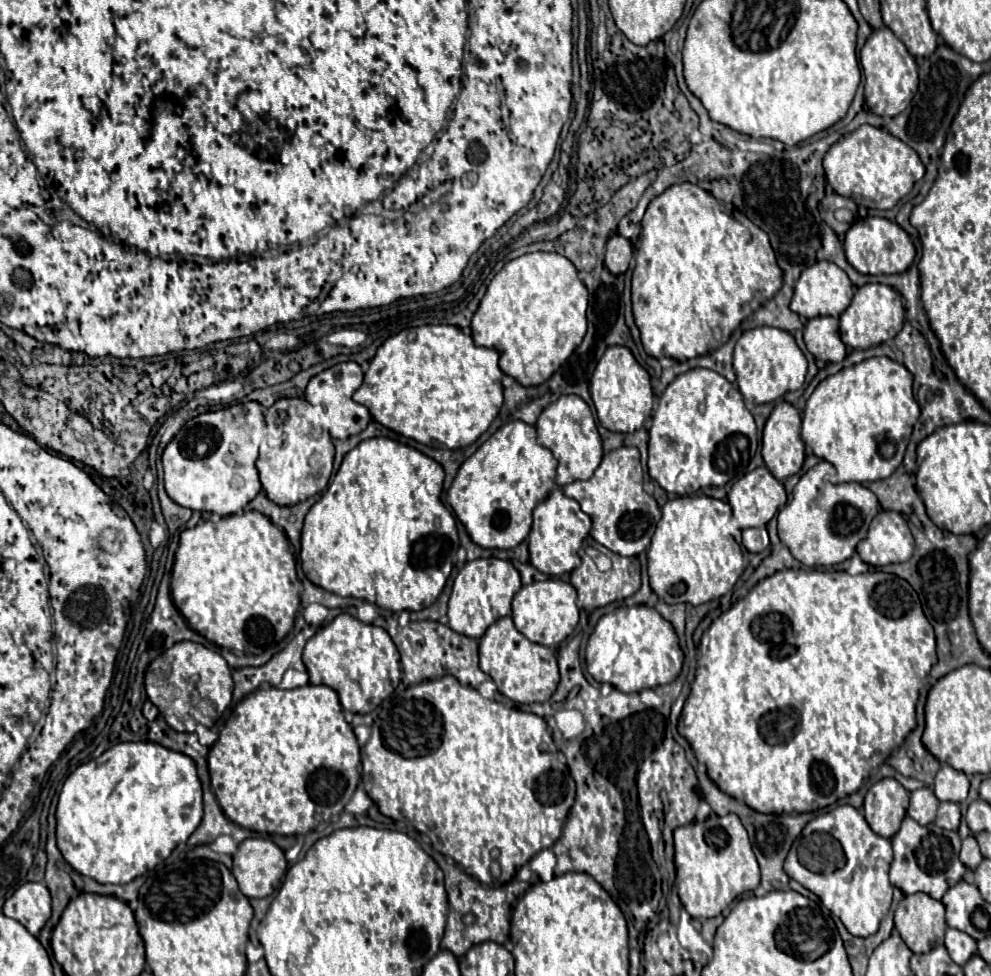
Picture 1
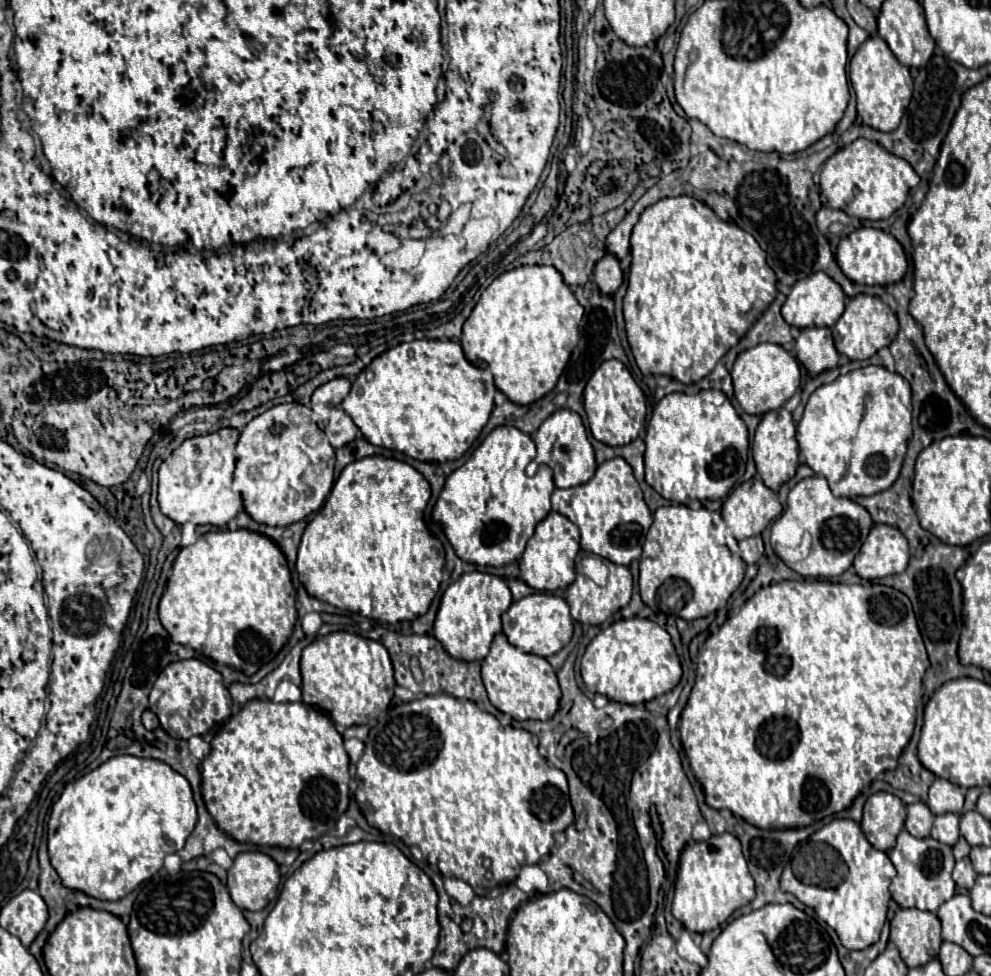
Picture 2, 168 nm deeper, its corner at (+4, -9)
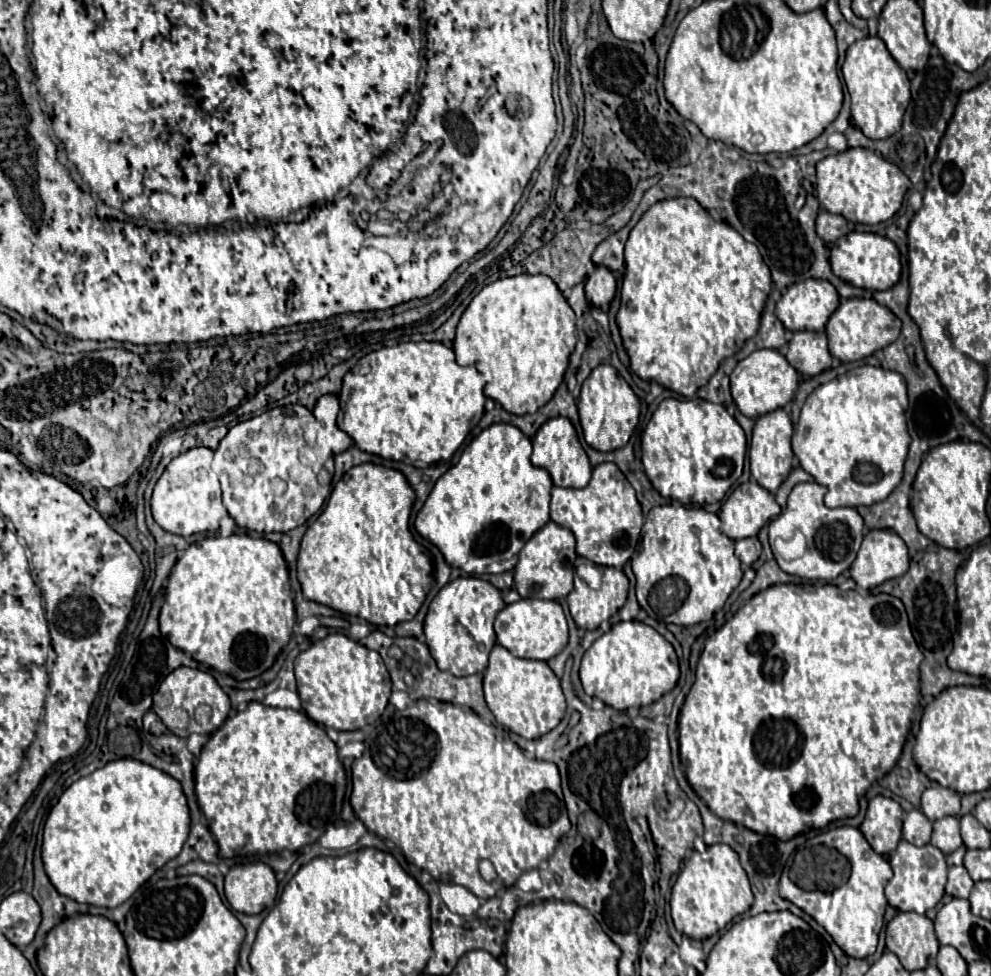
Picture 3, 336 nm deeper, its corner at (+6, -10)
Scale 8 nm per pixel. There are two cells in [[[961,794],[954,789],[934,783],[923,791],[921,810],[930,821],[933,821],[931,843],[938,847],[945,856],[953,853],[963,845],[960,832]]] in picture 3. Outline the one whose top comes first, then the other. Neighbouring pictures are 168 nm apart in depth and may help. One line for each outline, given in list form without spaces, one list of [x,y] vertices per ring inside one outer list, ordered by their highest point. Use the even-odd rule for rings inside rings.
[[[934,783],[923,791],[921,810],[930,821],[942,819],[942,816],[959,816],[961,794],[954,789]]]
[[[942,816],[933,822],[931,843],[938,847],[945,856],[953,853],[963,845],[960,832],[959,816]]]

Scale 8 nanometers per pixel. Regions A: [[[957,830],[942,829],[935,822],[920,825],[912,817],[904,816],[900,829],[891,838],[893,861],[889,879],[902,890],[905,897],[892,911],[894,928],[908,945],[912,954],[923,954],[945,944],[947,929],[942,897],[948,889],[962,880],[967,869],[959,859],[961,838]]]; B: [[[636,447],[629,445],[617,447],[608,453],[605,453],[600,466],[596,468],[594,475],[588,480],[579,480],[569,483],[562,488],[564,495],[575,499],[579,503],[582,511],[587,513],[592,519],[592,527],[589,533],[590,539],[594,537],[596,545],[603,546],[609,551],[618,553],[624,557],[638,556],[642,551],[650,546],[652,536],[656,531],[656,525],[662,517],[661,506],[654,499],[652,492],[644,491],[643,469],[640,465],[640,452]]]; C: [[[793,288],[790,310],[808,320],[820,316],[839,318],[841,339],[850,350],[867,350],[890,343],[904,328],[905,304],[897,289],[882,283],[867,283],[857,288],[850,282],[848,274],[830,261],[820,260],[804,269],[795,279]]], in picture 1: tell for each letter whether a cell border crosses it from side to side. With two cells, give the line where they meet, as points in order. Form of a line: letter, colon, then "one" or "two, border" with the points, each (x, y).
A: two, border (905, 895), (922, 891), (940, 900)
B: one
C: two, border (857, 288), (849, 305), (839, 317)

